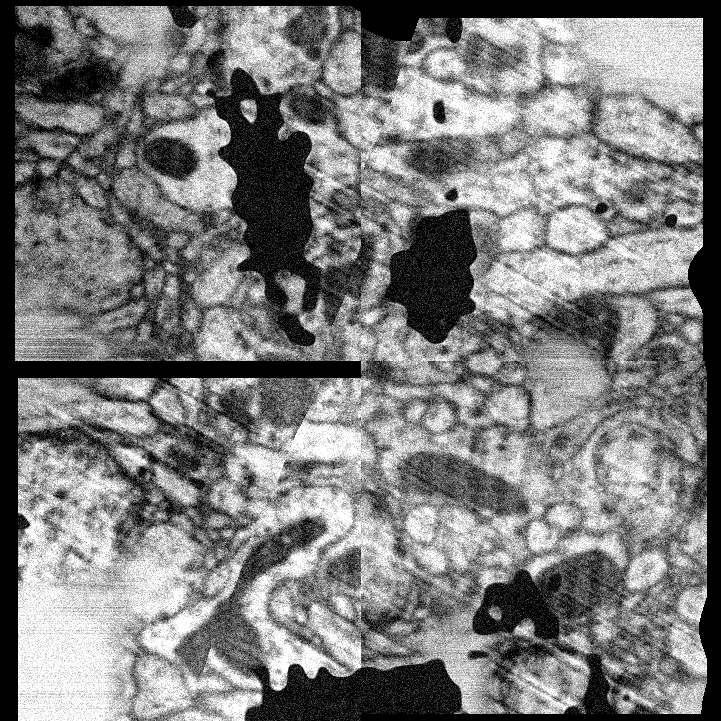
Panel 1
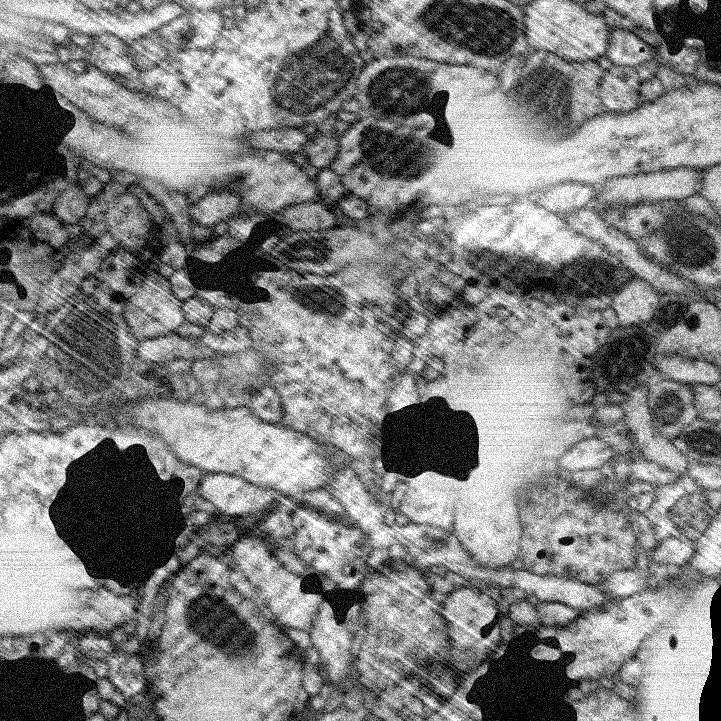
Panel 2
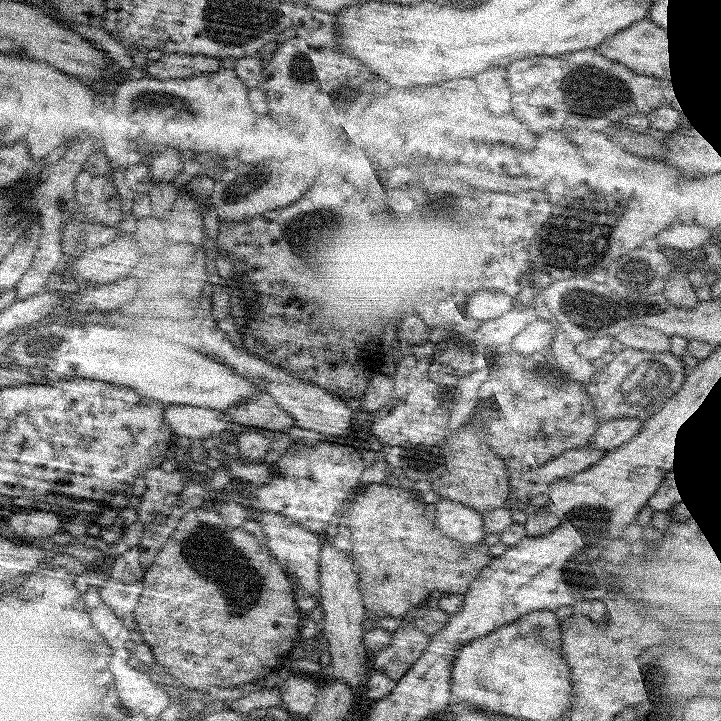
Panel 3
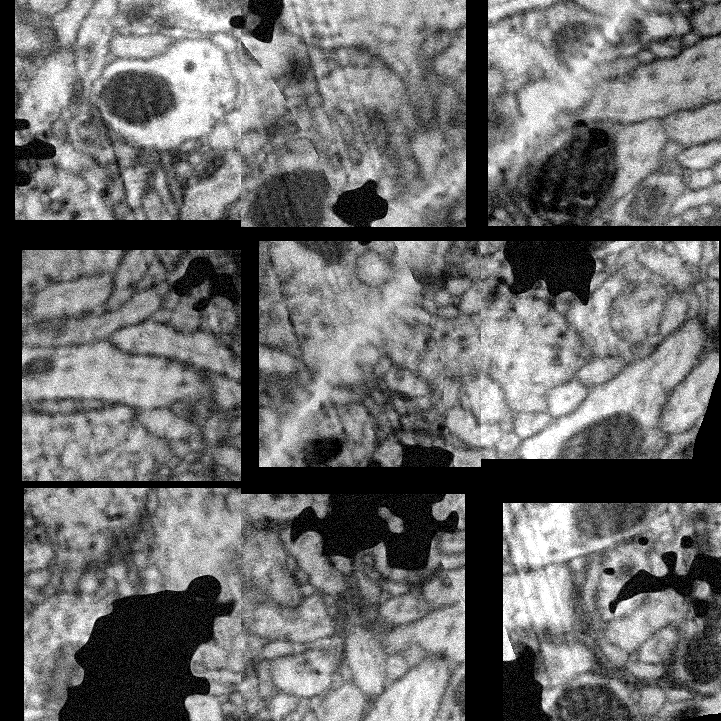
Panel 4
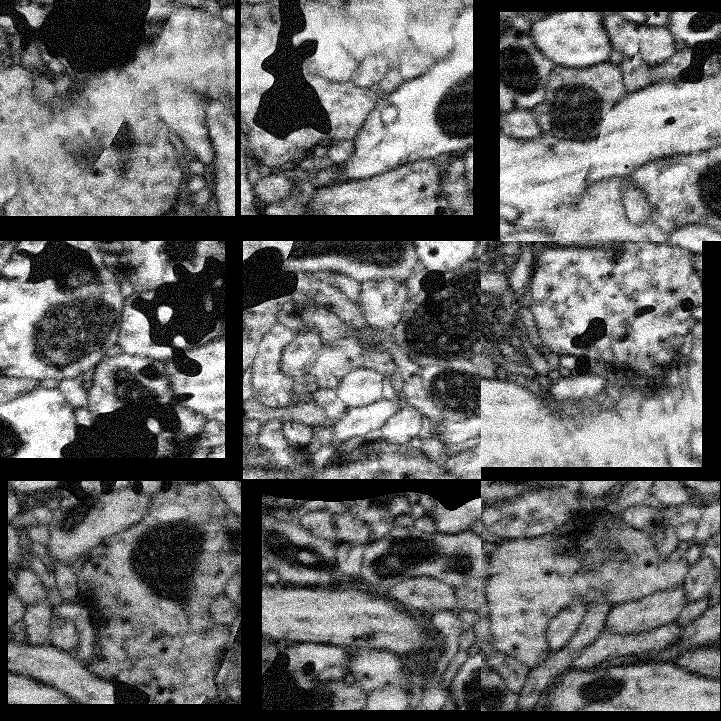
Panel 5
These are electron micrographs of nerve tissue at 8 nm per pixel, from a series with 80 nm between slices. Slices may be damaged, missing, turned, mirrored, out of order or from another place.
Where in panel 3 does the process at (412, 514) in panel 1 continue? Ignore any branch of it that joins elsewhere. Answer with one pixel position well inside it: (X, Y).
(463, 525)

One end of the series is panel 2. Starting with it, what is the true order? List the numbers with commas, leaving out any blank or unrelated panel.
2, 3, 5, 4, 1

